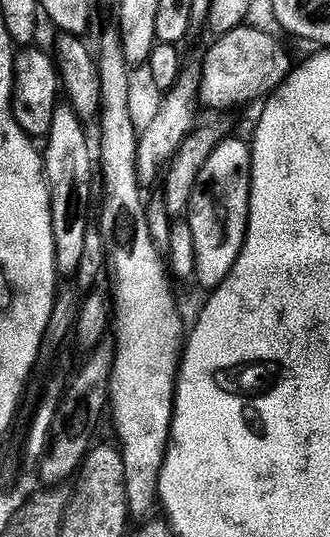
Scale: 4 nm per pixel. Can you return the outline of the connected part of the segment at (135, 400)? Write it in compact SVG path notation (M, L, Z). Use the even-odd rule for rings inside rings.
M112 24L103 30L100 46L98 50L96 48L102 96L102 112L98 120L102 130L98 166L108 190L98 223L106 242L106 264L112 272L114 334L116 330L109 405L110 416L112 414L122 442L124 497L130 518L149 521L159 501L159 476L170 443L186 327L178 312L163 253L151 236L148 210L144 208L140 192L142 183L138 179L136 164L140 134L132 124L128 108L131 69L123 49L121 29Z

